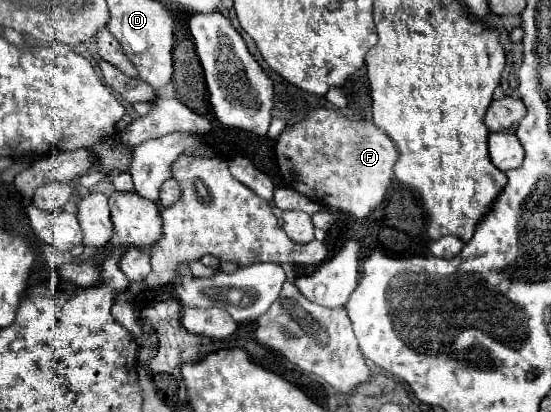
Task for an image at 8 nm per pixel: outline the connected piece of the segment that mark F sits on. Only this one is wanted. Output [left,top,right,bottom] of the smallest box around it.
[275,109,397,219]

